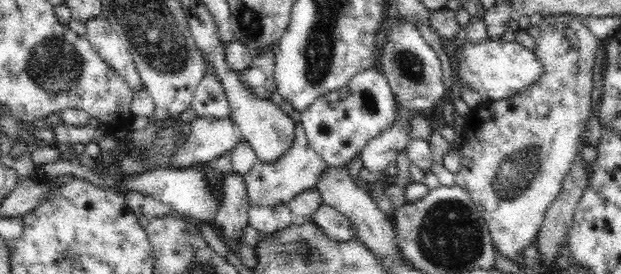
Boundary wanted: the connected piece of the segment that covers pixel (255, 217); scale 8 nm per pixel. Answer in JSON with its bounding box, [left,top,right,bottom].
[248,204,293,235]

